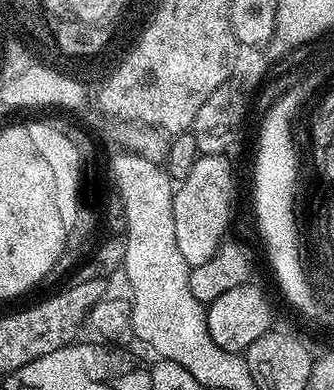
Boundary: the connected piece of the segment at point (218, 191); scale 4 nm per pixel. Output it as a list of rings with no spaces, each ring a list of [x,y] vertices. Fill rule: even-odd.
[[[198,155],[195,166],[191,166],[191,174],[176,185],[173,193],[175,246],[179,246],[179,254],[183,254],[190,268],[203,266],[226,239],[229,215],[233,212],[233,168],[225,159],[224,155]]]

